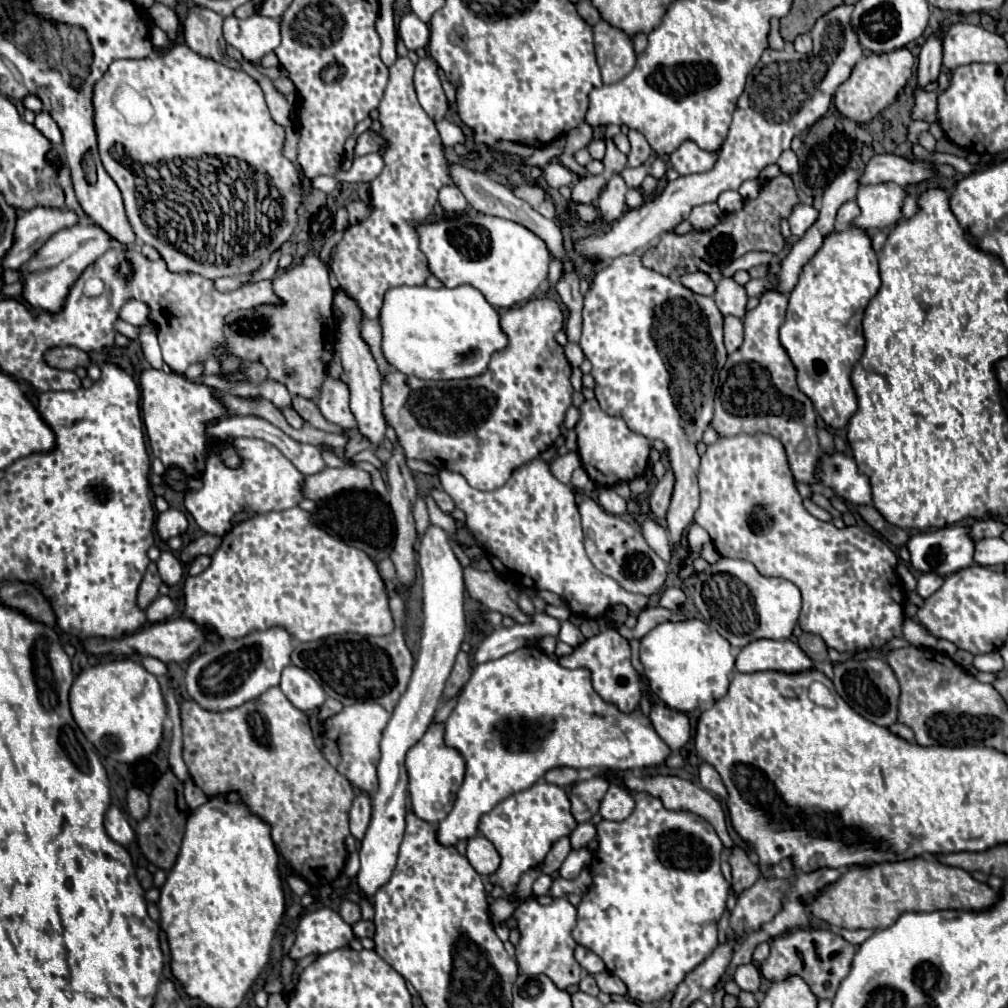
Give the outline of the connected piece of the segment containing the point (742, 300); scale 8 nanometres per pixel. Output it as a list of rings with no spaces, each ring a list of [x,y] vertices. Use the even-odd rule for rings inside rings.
[[[732,277],[718,281],[714,301],[722,315],[734,315],[738,319],[744,319],[748,295],[746,295],[746,289],[738,285]]]

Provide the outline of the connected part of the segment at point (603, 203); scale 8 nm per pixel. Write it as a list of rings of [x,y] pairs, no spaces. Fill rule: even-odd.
[[[612,175],[612,179],[606,183],[598,199],[598,209],[602,211],[602,217],[608,225],[614,225],[624,215],[624,195],[626,195],[624,179],[620,175]]]

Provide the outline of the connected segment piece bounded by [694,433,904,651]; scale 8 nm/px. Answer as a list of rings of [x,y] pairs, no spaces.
[[[766,433],[718,437],[700,457],[698,467],[700,507],[694,521],[704,527],[722,557],[746,559],[756,565],[762,575],[784,577],[802,593],[802,611],[798,625],[802,631],[820,635],[828,647],[836,651],[856,651],[862,647],[880,647],[892,637],[902,635],[904,623],[904,589],[894,573],[896,555],[876,535],[860,527],[836,529],[832,523],[818,521],[804,507],[796,489],[796,479],[786,459],[782,443]]]

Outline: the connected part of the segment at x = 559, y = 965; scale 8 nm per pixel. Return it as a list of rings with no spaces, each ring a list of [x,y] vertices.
[[[526,901],[514,911],[514,917],[520,931],[520,943],[516,945],[518,967],[528,975],[544,973],[554,981],[558,989],[578,985],[582,977],[582,967],[574,959],[576,943],[570,931],[576,925],[576,913],[570,913],[570,903],[550,903],[544,907],[538,901]]]

